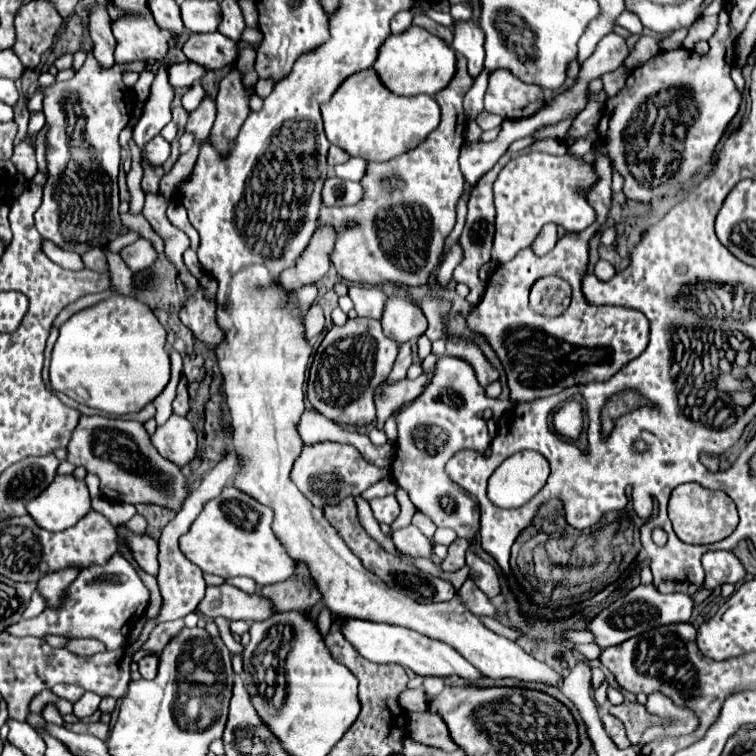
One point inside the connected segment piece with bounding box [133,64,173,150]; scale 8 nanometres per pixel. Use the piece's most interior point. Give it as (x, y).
(156, 113)

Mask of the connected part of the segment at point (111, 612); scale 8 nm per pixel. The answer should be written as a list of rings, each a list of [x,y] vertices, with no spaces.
[[[113,554],[107,564],[91,564],[79,572],[79,576],[65,588],[57,606],[45,608],[31,620],[19,620],[7,632],[13,636],[65,636],[65,638],[95,638],[101,640],[107,650],[123,648],[129,632],[139,622],[149,604],[149,592],[143,586],[137,572],[123,556]]]

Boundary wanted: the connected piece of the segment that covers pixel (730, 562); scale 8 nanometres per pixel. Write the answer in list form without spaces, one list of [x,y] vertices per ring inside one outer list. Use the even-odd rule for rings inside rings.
[[[727,550],[705,552],[703,568],[705,568],[705,588],[717,588],[725,582],[735,584],[745,576],[743,564],[735,558],[733,552],[727,552]]]

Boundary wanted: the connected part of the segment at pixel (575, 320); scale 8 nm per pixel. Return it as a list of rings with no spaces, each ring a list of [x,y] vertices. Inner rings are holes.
[[[601,144],[593,148],[593,156],[591,164],[597,180],[591,184],[585,198],[595,208],[597,220],[581,232],[565,232],[555,248],[541,258],[535,256],[531,248],[525,248],[511,262],[497,266],[481,302],[467,316],[467,326],[487,336],[503,362],[509,390],[523,390],[527,402],[559,394],[575,384],[607,380],[623,364],[637,358],[649,342],[649,320],[641,312],[621,306],[593,306],[581,292],[581,282],[589,266],[589,240],[606,222],[611,206],[611,162],[601,152]],[[543,276],[561,276],[573,288],[571,306],[557,318],[541,316],[529,306],[529,290],[533,282]],[[561,342],[569,346],[561,346]]]

